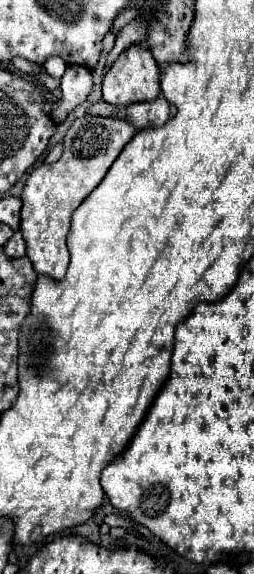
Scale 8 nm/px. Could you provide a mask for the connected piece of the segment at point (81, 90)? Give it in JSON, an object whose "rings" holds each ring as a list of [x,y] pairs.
{"rings":[[[69,65],[60,80],[61,101],[53,104],[52,117],[61,125],[69,114],[85,103],[87,95],[93,91],[91,71],[83,65]]]}

